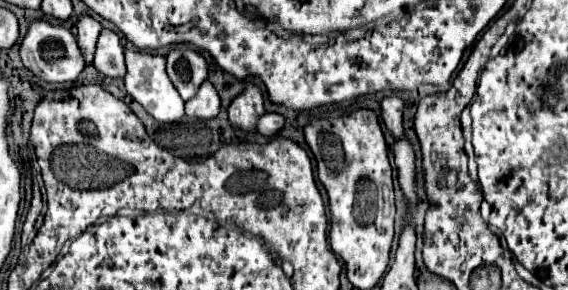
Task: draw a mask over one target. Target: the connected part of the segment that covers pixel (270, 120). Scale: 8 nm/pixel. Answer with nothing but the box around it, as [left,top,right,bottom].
[256,113,284,137]

